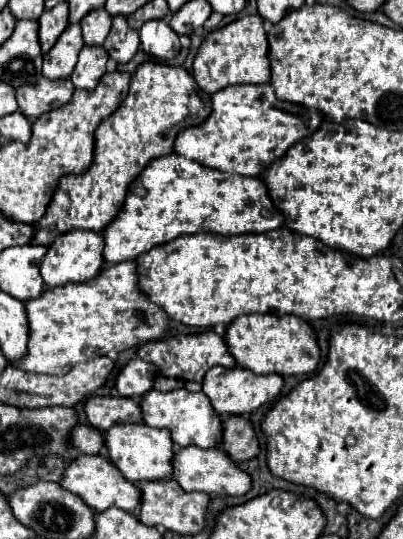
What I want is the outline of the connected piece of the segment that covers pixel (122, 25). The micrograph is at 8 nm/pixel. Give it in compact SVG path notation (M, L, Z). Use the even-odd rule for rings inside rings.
M117 16L117 18L113 18L113 28L111 28L111 34L107 36L103 48L119 64L127 64L139 50L139 34L137 34L137 30L129 28L129 24L123 16Z

